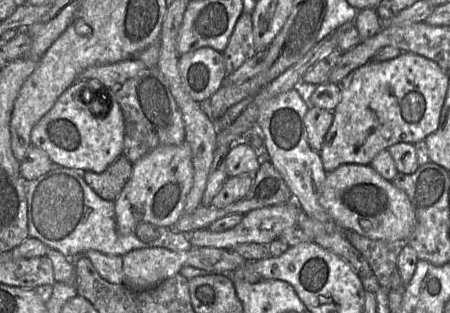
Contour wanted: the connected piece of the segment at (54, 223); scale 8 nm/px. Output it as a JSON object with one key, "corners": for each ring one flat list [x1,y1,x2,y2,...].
{"corners":[[58,164,44,175,26,182,28,202,28,234,68,258,96,250,106,255,121,256,145,248,161,247,171,251,193,248,188,235,172,228,162,228,160,236,152,242,141,241,135,233,122,235,117,230,114,201,102,199,84,180,84,172]]}

